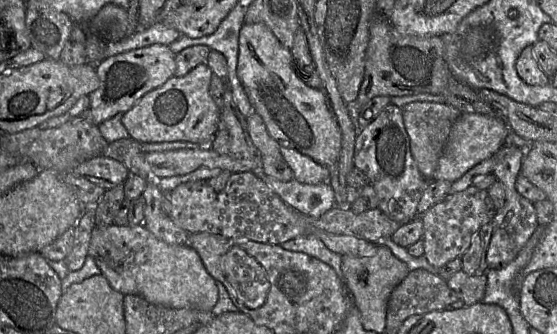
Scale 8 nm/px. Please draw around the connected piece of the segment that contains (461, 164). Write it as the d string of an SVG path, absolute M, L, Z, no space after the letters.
M462 113L451 128L433 180L446 180L451 183L458 180L472 167L498 152L506 144L505 140L509 130L510 128L503 117Z

